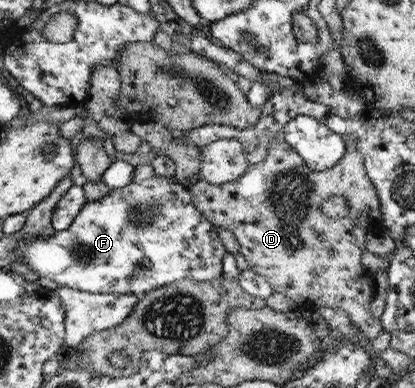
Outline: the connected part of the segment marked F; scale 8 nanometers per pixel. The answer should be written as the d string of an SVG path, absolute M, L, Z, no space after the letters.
M150 162L140 165L135 172L135 183L131 183L129 187L113 188L112 192L103 199L88 202L80 217L76 219L76 222L68 230L56 230L56 234L49 239L28 237L28 239L21 240L19 242L19 250L22 256L18 260L30 265L37 275L49 277L62 284L61 287L72 287L73 289L82 289L91 293L120 293L121 295L135 293L145 295L148 291L174 285L179 281L211 282L213 279L219 278L223 275L224 255L228 252L217 234L218 226L208 220L205 214L199 210L199 206L195 203L195 196L189 187L176 183L174 179L157 176Z

